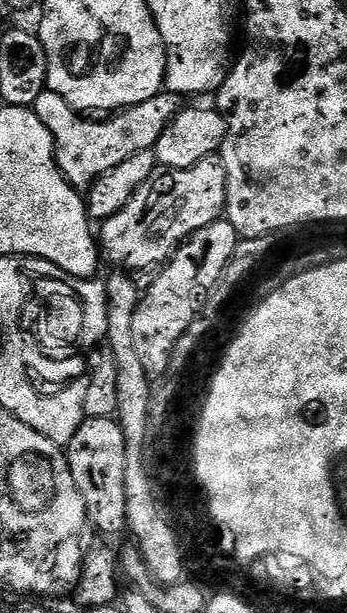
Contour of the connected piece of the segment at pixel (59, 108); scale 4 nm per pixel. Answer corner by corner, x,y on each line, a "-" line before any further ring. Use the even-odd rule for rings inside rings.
45,89
37,98
33,109
41,120
41,124
45,124
45,128
49,128
49,132
53,136
55,159
65,176
65,180
69,180
71,186
83,192
101,176
105,176
110,170
117,168
117,164
121,164
121,160
129,160
129,156
137,156
137,152
154,150
157,140
161,140
161,132
165,132
165,128
169,128
172,120
185,109
185,98
181,94
164,92
153,96
153,100
145,100
145,104
128,106
118,111
114,116
104,117
107,118
104,122
94,122
91,119
94,117
84,116
80,111
74,110
64,98
57,96
57,92

